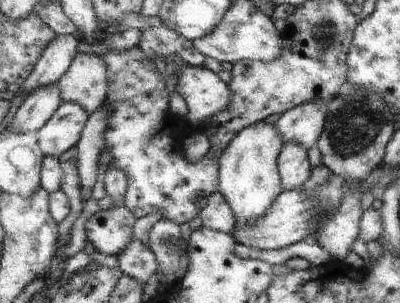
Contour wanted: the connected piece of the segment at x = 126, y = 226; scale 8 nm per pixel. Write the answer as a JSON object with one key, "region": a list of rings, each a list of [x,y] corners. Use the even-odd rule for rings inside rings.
{"region":[[[116,205],[93,214],[85,224],[88,239],[107,255],[118,256],[135,240],[137,216],[125,205]]]}

